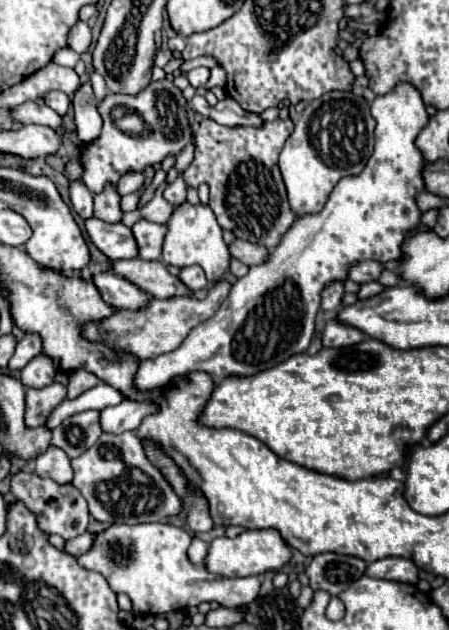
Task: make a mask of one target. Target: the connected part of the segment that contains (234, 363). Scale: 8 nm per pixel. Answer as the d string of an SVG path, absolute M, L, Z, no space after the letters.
M398 83L390 93L376 97L370 105L370 111L376 119L376 145L364 171L354 177L344 177L334 187L328 203L320 213L296 219L278 243L278 247L272 249L268 261L250 267L248 275L244 275L232 285L226 303L222 303L216 315L210 317L206 323L198 325L178 349L142 361L136 373L138 389L144 391L164 387L172 377L184 375L188 371L206 371L216 381L222 381L226 375L256 375L258 371L262 371L262 367L274 367L290 355L304 353L314 335L314 319L320 307L322 291L330 283L334 283L334 279L346 281L346 271L350 271L354 263L362 263L368 259L386 263L402 255L402 239L406 239L406 235L410 235L410 231L414 231L420 225L422 217L416 197L424 191L424 159L422 153L416 149L414 139L420 133L420 129L428 123L428 113L424 109L420 93L408 83Z

